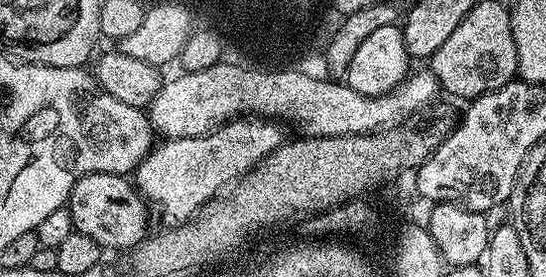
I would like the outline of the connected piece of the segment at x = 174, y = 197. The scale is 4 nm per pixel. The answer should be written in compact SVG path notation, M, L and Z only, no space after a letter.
M236 117L206 135L156 142L133 172L135 190L159 210L165 224L186 223L220 192L230 188L282 146L285 136L279 127L282 126L278 122L263 117Z

